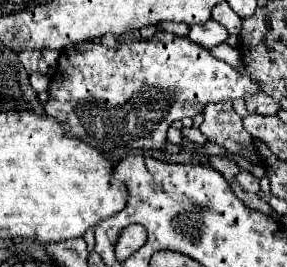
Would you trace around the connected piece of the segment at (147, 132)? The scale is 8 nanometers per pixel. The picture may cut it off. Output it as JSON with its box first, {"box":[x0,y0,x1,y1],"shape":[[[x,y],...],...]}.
{"box":[45,31,261,149],"shape":[[[157,31],[149,41],[135,39],[131,45],[123,43],[117,49],[107,49],[93,41],[63,49],[59,67],[49,85],[49,101],[45,103],[45,113],[55,117],[59,123],[69,125],[67,133],[71,137],[91,143],[95,149],[163,149],[171,123],[181,121],[183,117],[199,115],[211,101],[217,103],[245,99],[257,93],[261,93],[261,87],[251,79],[251,73],[237,71],[225,61],[213,57],[211,51],[199,43],[193,43],[189,37]]]}

